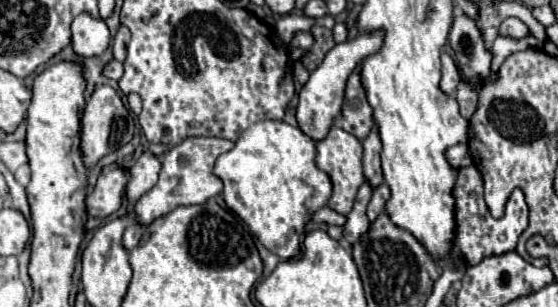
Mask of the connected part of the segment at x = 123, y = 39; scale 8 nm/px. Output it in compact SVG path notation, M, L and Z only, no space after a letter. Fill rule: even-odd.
M120 27L116 37L114 37L114 43L112 43L112 53L114 53L114 59L124 63L126 59L126 45L130 41L130 31L126 27Z

